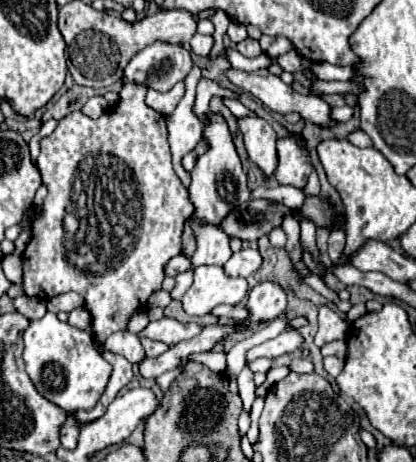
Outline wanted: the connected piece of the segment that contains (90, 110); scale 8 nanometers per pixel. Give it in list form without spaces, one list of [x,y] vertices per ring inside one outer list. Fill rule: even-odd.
[[[101,96],[91,98],[91,100],[81,108],[81,112],[83,112],[85,116],[89,116],[89,118],[99,118],[105,110],[107,110],[107,102],[105,102],[105,98],[101,98]]]

